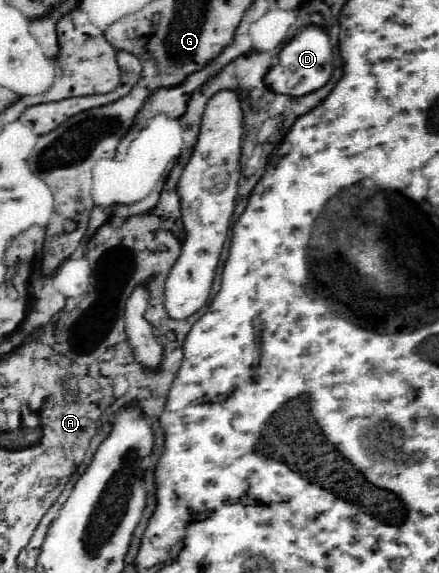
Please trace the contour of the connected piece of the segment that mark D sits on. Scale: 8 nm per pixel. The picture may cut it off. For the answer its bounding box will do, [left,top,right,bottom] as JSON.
[265,27,333,97]

